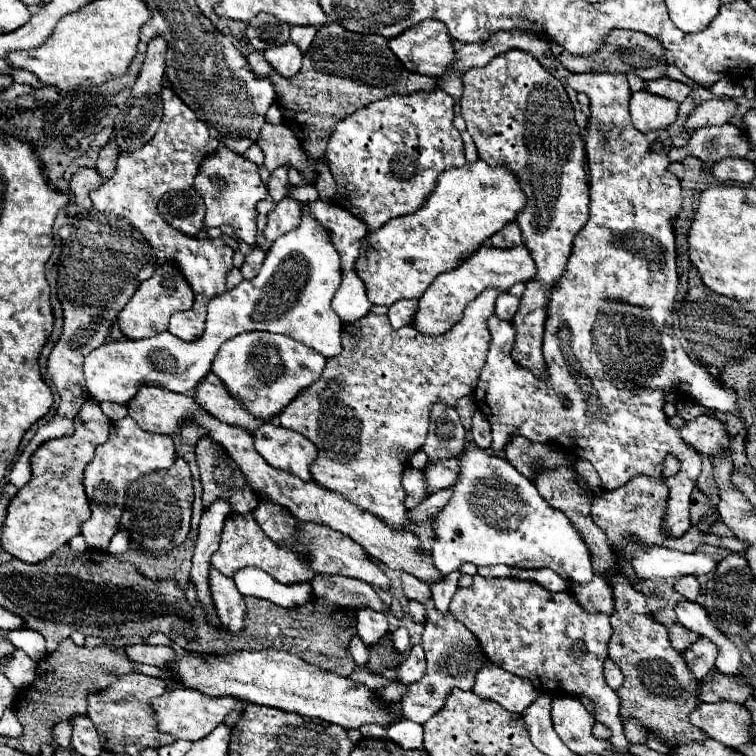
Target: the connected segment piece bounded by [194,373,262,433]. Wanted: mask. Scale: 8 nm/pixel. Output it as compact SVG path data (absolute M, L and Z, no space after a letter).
M208 373L198 383L194 393L196 393L196 403L204 411L208 411L210 415L214 415L216 419L228 425L238 425L250 433L254 433L254 427L262 425L262 423L256 423L256 419L252 419L252 415L248 415L248 411L244 411L244 407L240 407L240 403L236 403L236 399L232 399L224 391L224 385L212 373Z

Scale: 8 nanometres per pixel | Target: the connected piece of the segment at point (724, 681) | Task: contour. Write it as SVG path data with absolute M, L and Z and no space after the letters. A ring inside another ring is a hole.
M718 675L710 681L700 681L700 701L704 703L718 703L718 701L734 701L744 703L748 697L754 695L754 689L750 685L738 685L734 679Z

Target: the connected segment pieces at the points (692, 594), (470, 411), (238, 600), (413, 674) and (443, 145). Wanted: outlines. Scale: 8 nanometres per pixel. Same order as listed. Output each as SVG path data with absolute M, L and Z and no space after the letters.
M686 575L686 577L680 577L676 583L674 583L674 591L684 595L688 601L696 601L698 593L700 593L700 583L696 577L692 575Z
M460 397L460 399L456 401L456 411L458 411L458 415L460 415L460 421L462 421L464 429L470 431L472 415L478 411L478 409L476 409L476 403L474 403L470 397Z
M210 567L210 593L212 593L212 601L216 605L218 617L222 621L222 625L234 633L240 631L240 627L244 627L244 599L240 595L240 591L236 589L234 581L226 575L222 575L220 571L216 571L214 567Z
M416 645L410 651L408 659L396 669L396 681L398 683L404 683L404 685L410 685L410 683L420 681L424 677L424 663L426 663L424 651L422 651L420 645Z
M432 89L380 99L338 121L326 147L326 161L336 181L332 203L364 221L368 233L394 217L414 213L442 171L466 163L462 137L452 119L454 99L442 89Z

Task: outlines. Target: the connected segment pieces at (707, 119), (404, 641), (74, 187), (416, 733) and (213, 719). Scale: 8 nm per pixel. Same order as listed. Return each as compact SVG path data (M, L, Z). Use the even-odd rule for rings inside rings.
M728 97L724 99L712 99L700 103L684 121L684 131L692 133L700 127L710 127L710 125L724 125L730 117L736 113L736 103Z
M400 627L396 629L394 633L390 633L392 641L394 641L394 647L398 653L404 653L408 649L408 629L406 627Z
M80 169L74 173L74 177L70 179L70 195L72 195L72 201L74 201L74 209L78 211L86 211L92 207L92 201L88 197L90 191L98 189L100 185L104 183L102 175L96 171L96 169Z
M400 719L400 723L392 723L392 727L386 727L386 733L390 741L398 743L404 749L424 749L422 725L418 723Z
M172 687L168 689L164 695L156 697L150 701L152 711L154 711L154 719L156 719L156 729L162 733L168 733L176 739L186 739L186 741L200 741L204 739L216 725L220 725L224 721L224 717L234 711L234 709L244 709L248 703L236 701L232 697L208 697L208 695L200 695L198 691L192 689L184 689L184 687Z

